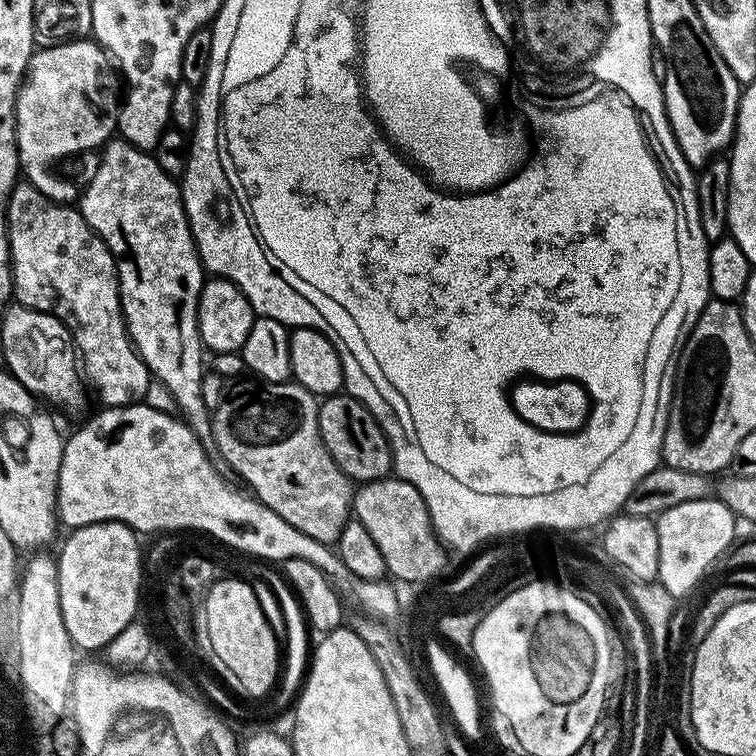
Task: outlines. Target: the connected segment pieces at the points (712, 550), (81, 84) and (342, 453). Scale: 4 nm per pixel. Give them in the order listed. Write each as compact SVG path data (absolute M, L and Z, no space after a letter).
M719 498L670 506L670 510L655 517L655 522L658 530L658 579L677 598L690 595L695 590L696 583L707 574L708 567L716 559L717 563L737 539L738 517Z
M73 42L33 51L32 61L24 71L24 82L20 86L20 93L16 95L16 145L20 151L20 166L23 175L35 188L40 188L42 194L57 200L59 204L72 204L78 192L72 189L70 181L56 180L55 174L48 172L48 164L63 156L72 156L75 152L84 152L87 148L99 149L113 139L118 96L112 93L112 68L114 72L113 61L106 58L95 43Z
M337 394L323 397L319 405L318 430L322 434L322 442L326 450L330 450L330 458L334 458L336 465L348 475L349 480L353 482L383 480L393 471L392 447L388 445L388 439L384 431L380 429L380 423L374 418L374 414L370 414L370 410L366 410L361 400L355 400L347 394Z

